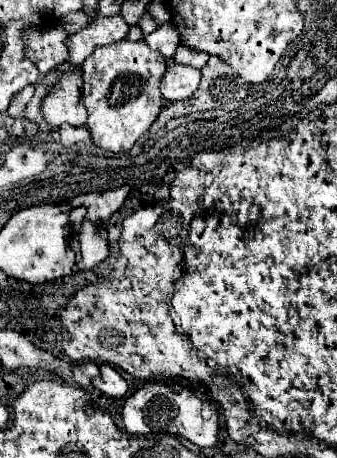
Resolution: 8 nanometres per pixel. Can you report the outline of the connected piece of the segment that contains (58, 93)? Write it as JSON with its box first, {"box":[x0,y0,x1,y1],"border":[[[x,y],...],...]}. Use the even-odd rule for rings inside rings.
{"box":[44,74,88,126],"border":[[[72,74],[64,76],[64,80],[60,80],[60,84],[56,84],[56,88],[48,94],[48,100],[44,100],[44,120],[50,126],[86,124],[88,112],[80,100],[82,96],[80,88],[82,88],[82,76]]]}

